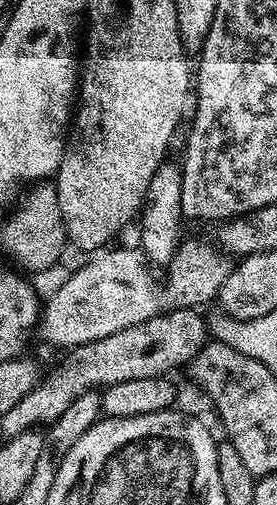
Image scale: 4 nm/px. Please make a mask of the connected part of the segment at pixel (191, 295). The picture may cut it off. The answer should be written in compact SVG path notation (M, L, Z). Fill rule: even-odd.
M203 240L180 241L178 250L167 265L165 280L157 280L151 276L153 271L150 261L142 249L117 248L99 249L92 253L83 266L75 269L60 290L49 296L40 311L37 333L47 342L55 346L65 346L68 350L74 349L89 341L99 341L101 338L115 334L118 330L125 330L128 326L135 326L149 318L161 316L173 309L202 307L209 300L218 297L220 287L224 284L233 267L230 257L221 251L214 243Z

